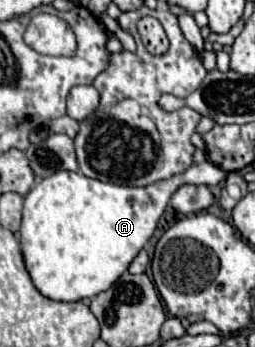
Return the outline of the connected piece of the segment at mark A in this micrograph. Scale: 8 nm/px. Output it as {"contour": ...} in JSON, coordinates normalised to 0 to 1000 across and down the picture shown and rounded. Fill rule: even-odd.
{"contour":[[[804,464],[788,476],[749,476],[725,499],[686,504],[647,522],[616,522],[576,539],[498,539],[498,533],[404,527],[404,522],[349,516],[325,499],[286,499],[286,493],[224,493],[192,510],[169,510],[98,562],[90,637],[75,660],[98,769],[137,827],[208,867],[318,867],[333,856],[373,856],[380,844],[427,833],[475,798],[475,787],[498,781],[506,758],[584,695],[584,683],[600,677],[663,585],[663,568],[686,556],[702,533],[725,533],[725,527],[851,533],[882,510],[890,499],[867,481],[835,476],[827,464]]]}

